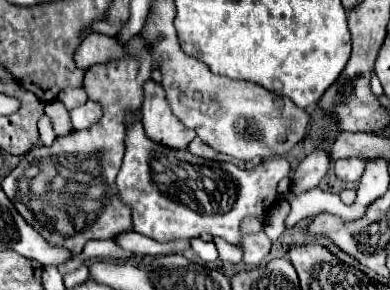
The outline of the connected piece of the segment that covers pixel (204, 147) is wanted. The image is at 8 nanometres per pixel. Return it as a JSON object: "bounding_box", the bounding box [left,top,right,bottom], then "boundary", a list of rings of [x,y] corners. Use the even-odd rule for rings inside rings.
{"bounding_box":[188,138,228,162],"boundary":[[[194,138],[194,140],[190,142],[188,150],[190,150],[194,156],[202,156],[202,158],[208,158],[208,160],[222,160],[222,162],[228,160],[228,156],[212,150],[212,148],[210,148],[208,144],[204,144],[200,138]]]}

